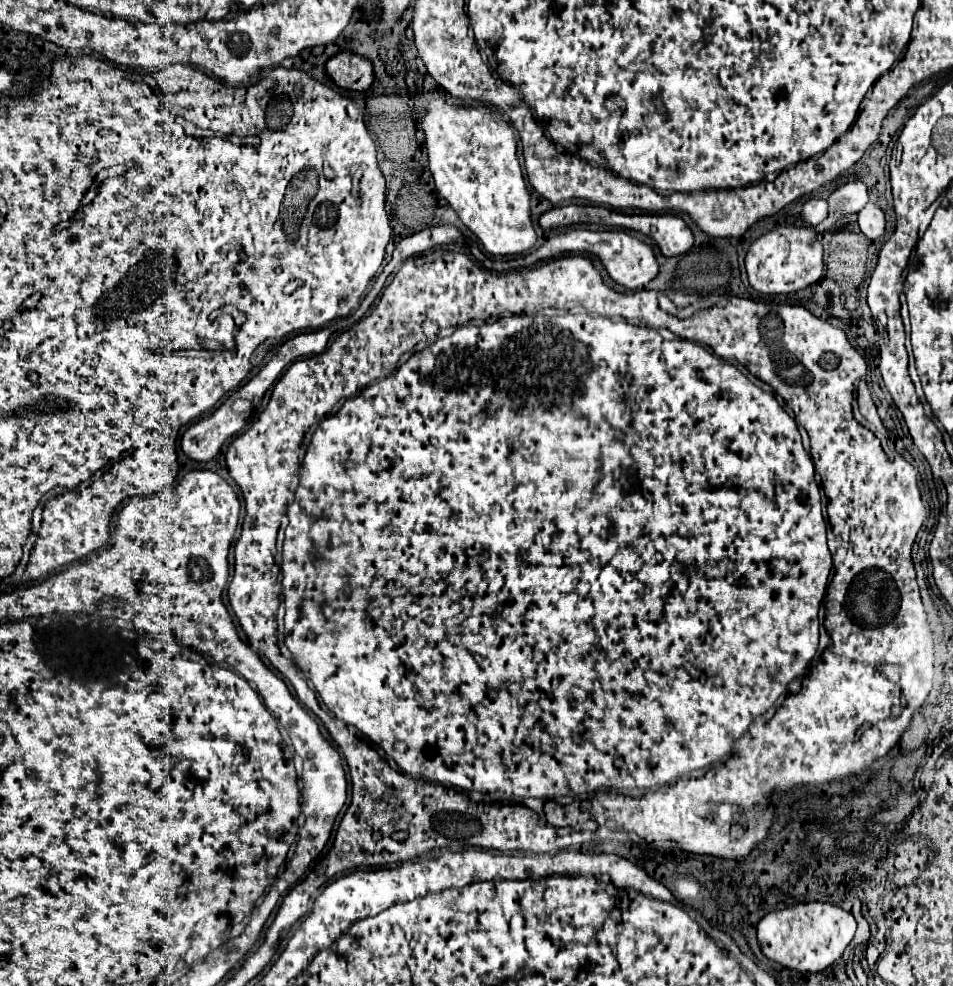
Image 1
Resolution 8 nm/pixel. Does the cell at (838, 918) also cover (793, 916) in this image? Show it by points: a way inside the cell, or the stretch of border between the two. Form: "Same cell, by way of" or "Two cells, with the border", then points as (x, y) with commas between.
Same cell, by way of (821, 924), (806, 927), (800, 914)

